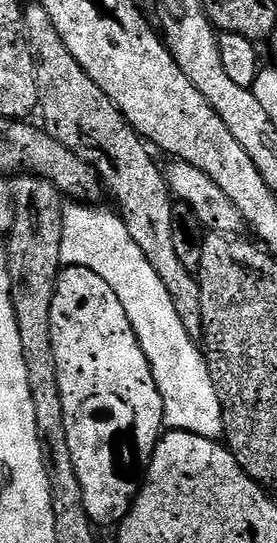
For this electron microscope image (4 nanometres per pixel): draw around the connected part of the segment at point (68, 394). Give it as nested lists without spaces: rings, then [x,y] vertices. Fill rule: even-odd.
[[[65,266],[56,279],[54,289],[54,305],[50,305],[50,337],[54,341],[54,361],[58,365],[58,385],[62,393],[62,413],[66,421],[66,441],[70,445],[70,457],[74,457],[74,469],[78,473],[78,481],[82,485],[82,497],[86,501],[86,513],[92,518],[93,524],[123,523],[128,510],[135,503],[137,495],[140,494],[142,480],[148,474],[148,466],[152,460],[152,454],[162,434],[164,427],[164,402],[160,396],[158,385],[152,376],[152,366],[146,361],[146,353],[142,353],[138,337],[130,325],[130,317],[126,317],[126,309],[122,309],[122,301],[118,301],[118,293],[85,267]]]

